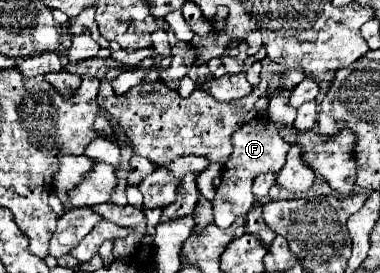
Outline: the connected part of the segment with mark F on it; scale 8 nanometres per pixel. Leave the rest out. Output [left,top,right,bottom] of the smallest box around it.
[213,117,289,229]

